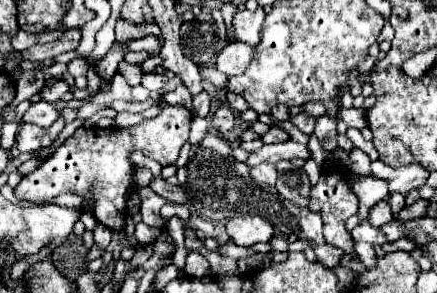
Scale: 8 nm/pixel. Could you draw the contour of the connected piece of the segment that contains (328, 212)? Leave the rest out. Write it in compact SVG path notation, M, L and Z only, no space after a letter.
M324 172L318 184L310 190L308 208L320 212L324 222L324 238L328 244L344 252L354 252L352 236L346 232L344 224L358 212L358 198L344 176Z

